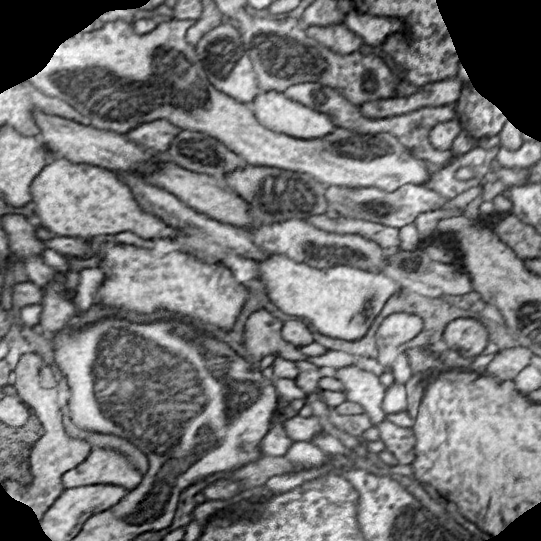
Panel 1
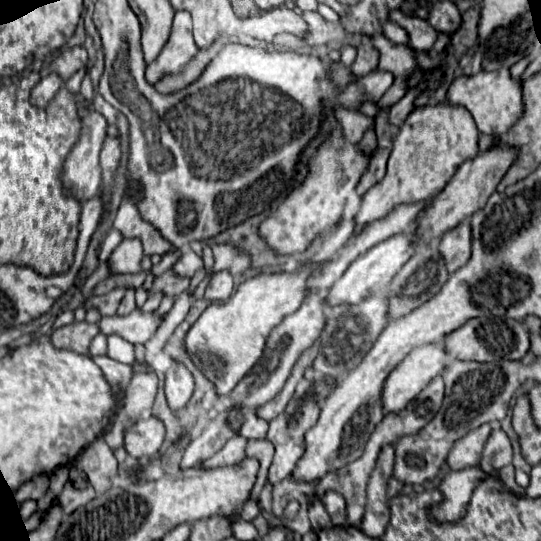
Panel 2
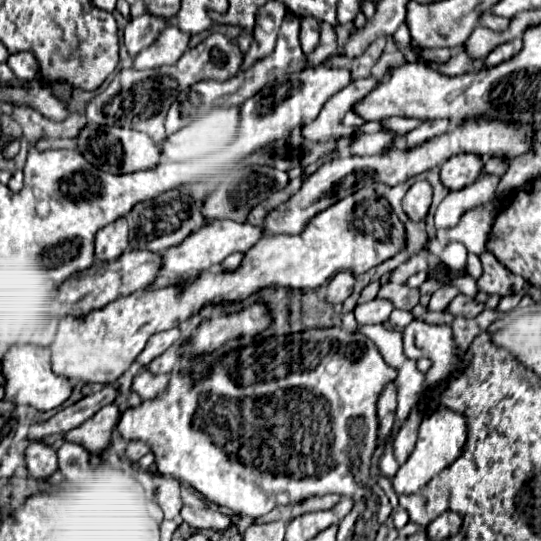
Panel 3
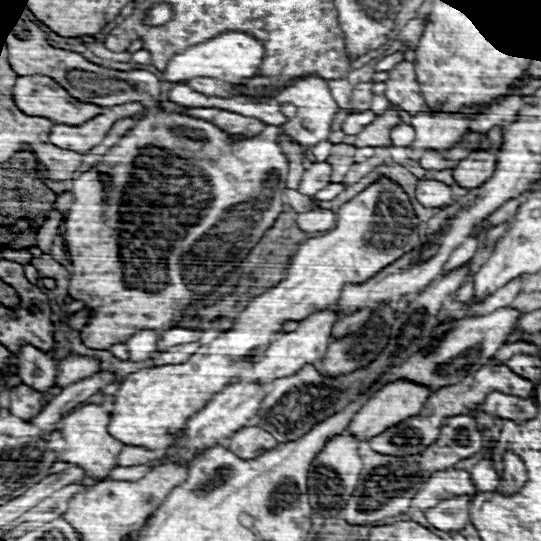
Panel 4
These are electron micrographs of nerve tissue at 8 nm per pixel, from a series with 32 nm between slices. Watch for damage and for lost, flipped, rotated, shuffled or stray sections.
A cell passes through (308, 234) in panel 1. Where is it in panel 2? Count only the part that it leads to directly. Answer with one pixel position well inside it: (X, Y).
(297, 331)

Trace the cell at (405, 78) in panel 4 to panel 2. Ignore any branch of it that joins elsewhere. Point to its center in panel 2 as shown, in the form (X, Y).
(75, 336)

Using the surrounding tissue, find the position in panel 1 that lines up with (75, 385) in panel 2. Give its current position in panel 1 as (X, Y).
(445, 420)

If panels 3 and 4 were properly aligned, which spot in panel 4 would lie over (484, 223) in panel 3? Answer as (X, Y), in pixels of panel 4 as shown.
(443, 122)

